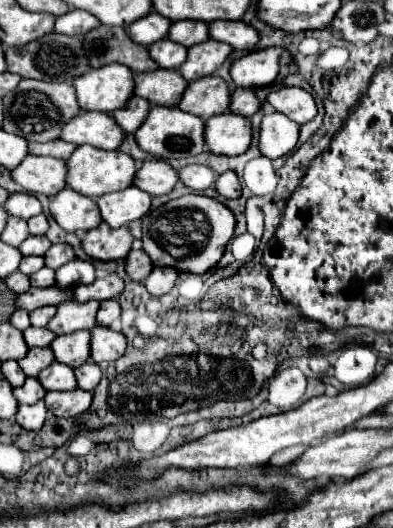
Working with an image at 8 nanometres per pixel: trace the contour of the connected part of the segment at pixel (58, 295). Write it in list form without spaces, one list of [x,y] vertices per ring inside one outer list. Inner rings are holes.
[[[54,286],[50,288],[30,288],[22,294],[16,296],[16,308],[24,308],[28,312],[48,306],[48,304],[60,304],[64,300],[72,300],[72,292],[70,290],[58,290]]]

